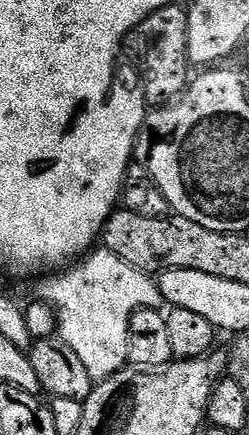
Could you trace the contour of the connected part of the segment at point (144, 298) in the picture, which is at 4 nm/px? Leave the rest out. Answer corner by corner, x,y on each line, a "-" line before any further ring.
103,246
90,251
81,263
73,266
78,268
70,267
60,274
42,279
45,281
38,286
35,296
38,301
45,301
52,305
57,316
56,331
59,333
59,339
67,342
67,346
71,346
71,350
79,354
83,366
87,366
87,374
91,374
93,381
100,382
111,378
126,367
129,358
127,346
131,314
135,314
140,308
161,308
163,301
161,292
157,289
157,281
150,273
139,271
123,258
108,252

